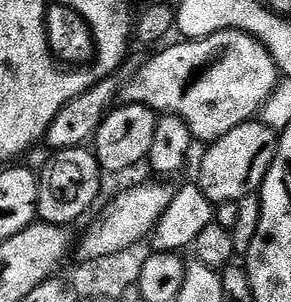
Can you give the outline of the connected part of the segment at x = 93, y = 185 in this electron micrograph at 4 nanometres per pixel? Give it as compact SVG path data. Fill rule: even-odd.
M85 145L69 147L65 151L56 152L52 157L54 159L39 171L37 214L42 223L65 227L83 218L92 209L93 202L101 195L103 172L96 154Z

